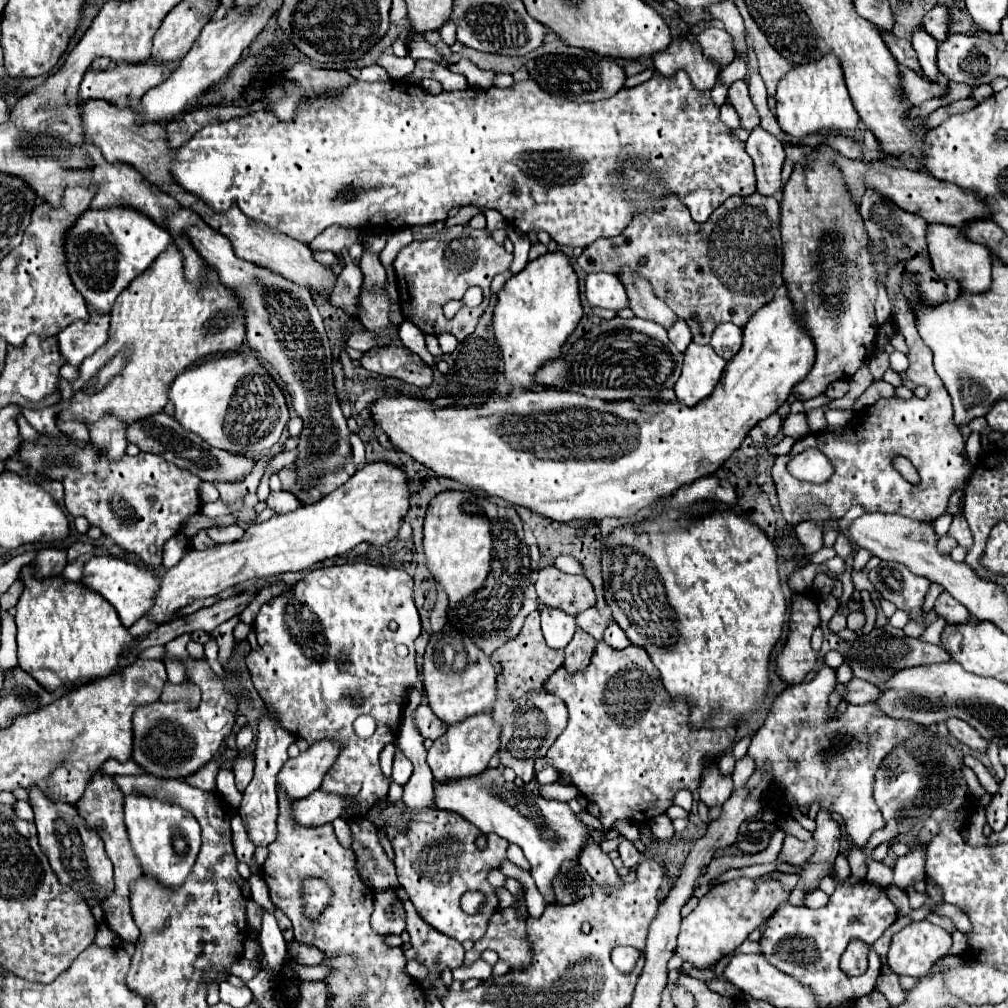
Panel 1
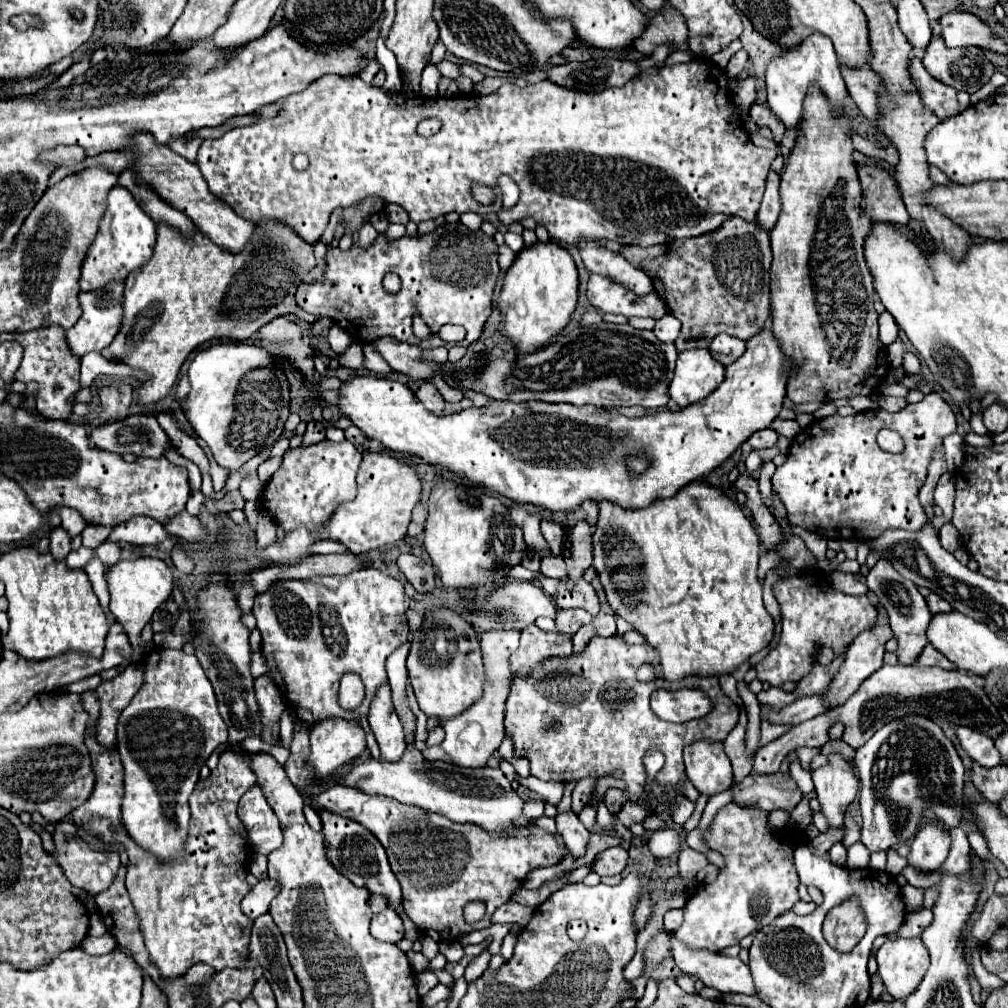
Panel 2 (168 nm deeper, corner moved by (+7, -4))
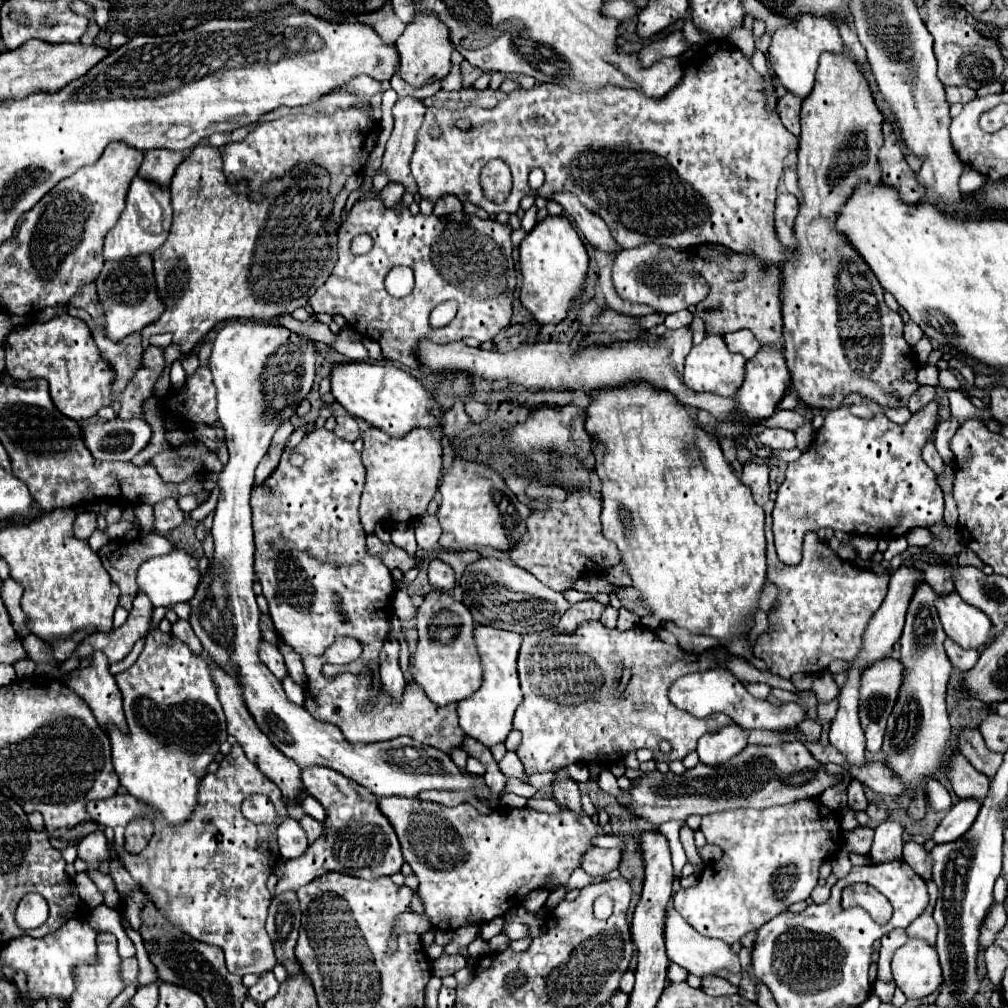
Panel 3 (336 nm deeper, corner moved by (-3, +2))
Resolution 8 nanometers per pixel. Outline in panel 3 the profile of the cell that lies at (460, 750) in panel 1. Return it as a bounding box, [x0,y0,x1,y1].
[458,625,522,747]

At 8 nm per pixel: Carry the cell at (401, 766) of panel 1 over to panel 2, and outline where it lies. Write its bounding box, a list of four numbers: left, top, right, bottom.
[368,685,406,763]

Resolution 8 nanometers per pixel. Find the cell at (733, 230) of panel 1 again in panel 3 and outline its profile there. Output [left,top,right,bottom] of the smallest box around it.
[692,243,782,345]

